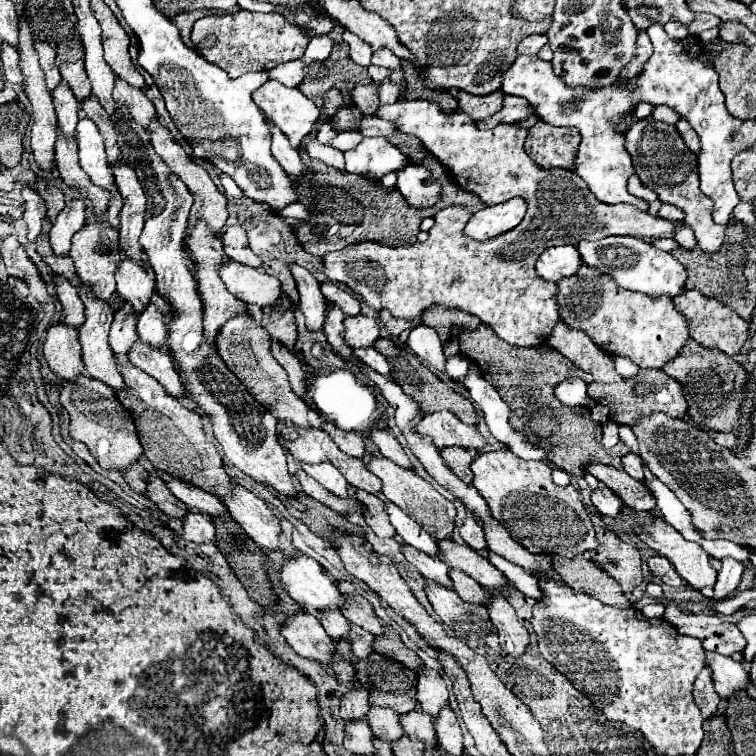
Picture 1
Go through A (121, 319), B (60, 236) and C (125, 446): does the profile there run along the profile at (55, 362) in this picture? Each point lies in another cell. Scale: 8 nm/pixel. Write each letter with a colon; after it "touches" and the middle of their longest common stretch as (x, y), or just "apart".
A: apart
B: apart
C: touches (71, 381)

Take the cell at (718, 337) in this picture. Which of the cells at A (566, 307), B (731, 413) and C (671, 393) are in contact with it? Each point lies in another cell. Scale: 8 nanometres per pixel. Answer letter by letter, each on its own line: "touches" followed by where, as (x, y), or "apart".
A: touches (682, 315)
B: touches (710, 348)
C: apart

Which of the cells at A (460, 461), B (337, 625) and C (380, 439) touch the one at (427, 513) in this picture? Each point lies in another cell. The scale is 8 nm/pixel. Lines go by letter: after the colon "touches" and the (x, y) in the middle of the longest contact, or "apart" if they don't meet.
A: apart
B: apart
C: touches (393, 461)

